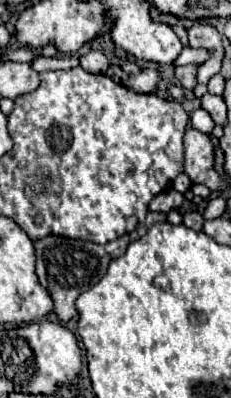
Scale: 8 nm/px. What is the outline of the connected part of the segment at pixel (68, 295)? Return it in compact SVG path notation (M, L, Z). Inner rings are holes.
M55 235L35 241L35 255L37 255L35 273L39 277L39 283L49 291L49 295L53 299L53 313L59 317L59 321L67 323L69 319L73 319L77 315L75 299L99 281L99 277L107 271L109 257L123 255L127 245L129 245L129 235L117 237L115 241L109 241L105 245L97 245L91 241L61 239Z

